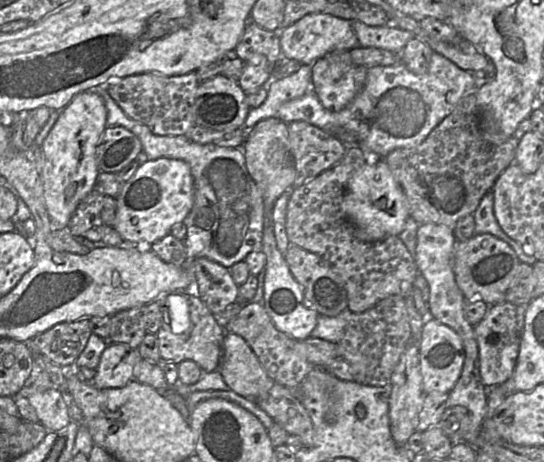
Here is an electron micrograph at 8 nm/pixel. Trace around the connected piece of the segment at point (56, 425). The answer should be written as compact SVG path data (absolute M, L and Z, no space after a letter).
M55 388L30 394L27 399L35 409L39 423L48 432L59 431L72 421L68 406L61 393Z

